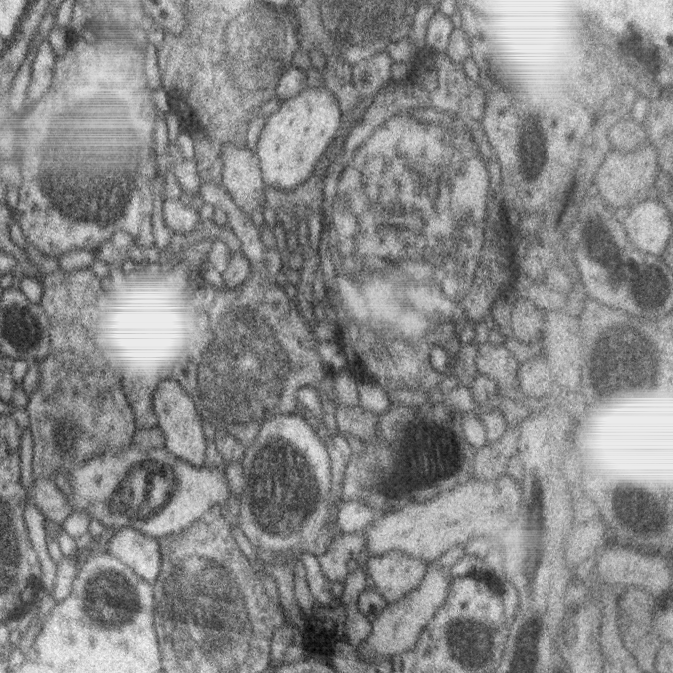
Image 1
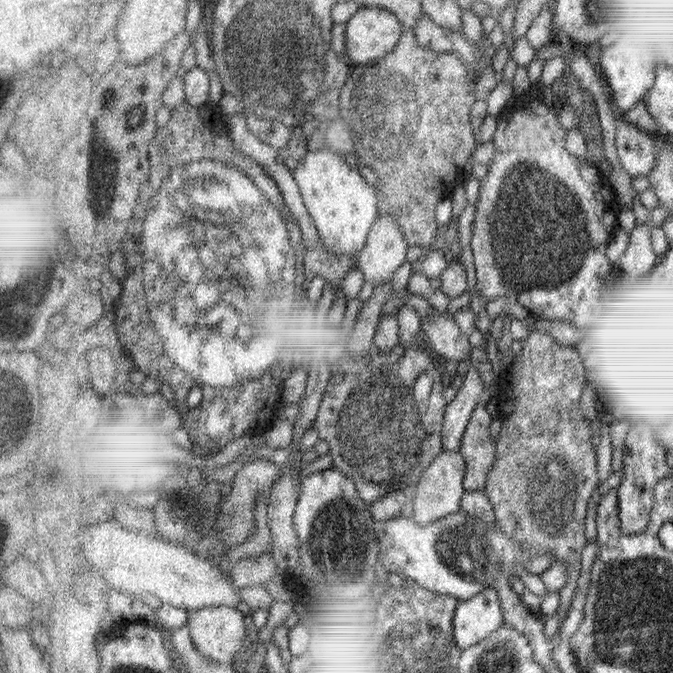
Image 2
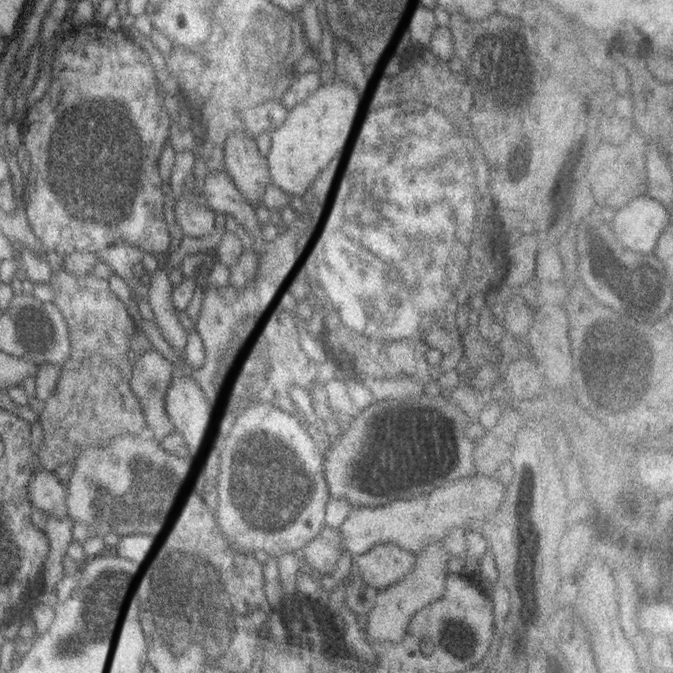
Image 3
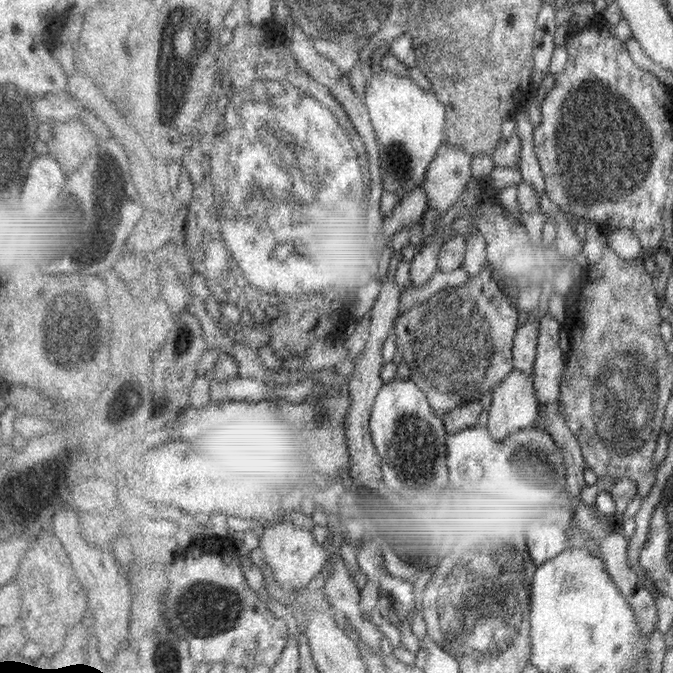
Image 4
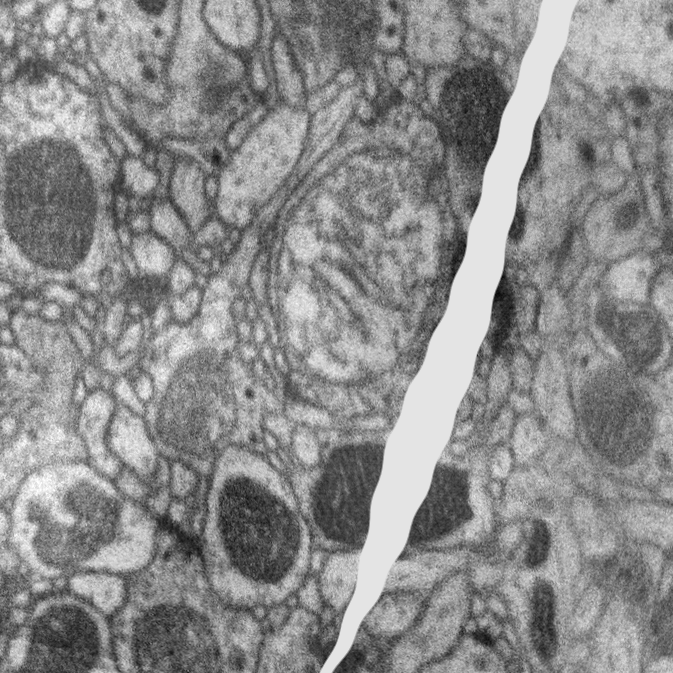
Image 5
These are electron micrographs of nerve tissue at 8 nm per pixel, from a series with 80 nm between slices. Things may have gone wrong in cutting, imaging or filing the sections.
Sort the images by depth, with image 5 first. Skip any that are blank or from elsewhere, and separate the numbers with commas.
5, 3, 1, 2, 4

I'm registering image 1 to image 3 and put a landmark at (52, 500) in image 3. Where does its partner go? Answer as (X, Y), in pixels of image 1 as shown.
(41, 496)

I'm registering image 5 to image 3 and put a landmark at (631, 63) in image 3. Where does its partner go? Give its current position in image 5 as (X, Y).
(629, 115)

